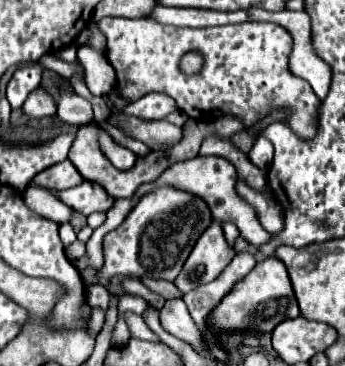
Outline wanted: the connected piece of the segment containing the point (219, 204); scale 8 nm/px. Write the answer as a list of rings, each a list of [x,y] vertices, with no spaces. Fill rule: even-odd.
[[[210,155],[210,157],[194,157],[194,159],[188,159],[188,161],[182,161],[182,163],[174,163],[172,167],[168,167],[168,171],[162,173],[162,177],[154,183],[146,183],[142,185],[138,191],[136,191],[136,199],[140,199],[144,193],[152,191],[152,187],[156,185],[172,185],[172,187],[178,187],[182,191],[188,191],[192,195],[198,195],[202,197],[208,205],[210,205],[210,211],[214,215],[216,221],[232,221],[238,225],[240,229],[240,235],[250,243],[250,245],[262,245],[270,239],[270,233],[260,225],[254,209],[238,197],[234,185],[236,185],[236,169],[234,165],[224,159],[224,157],[216,157],[216,155]]]

